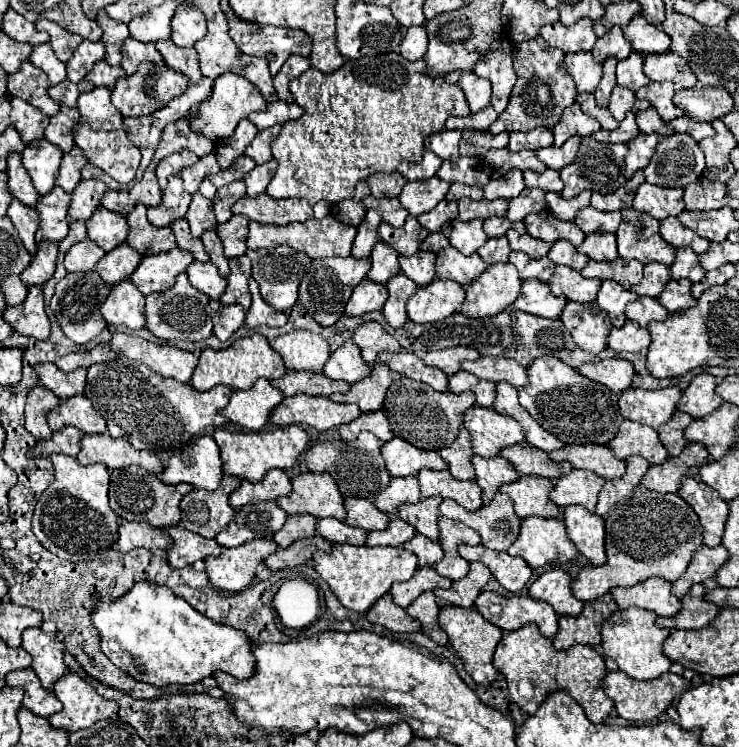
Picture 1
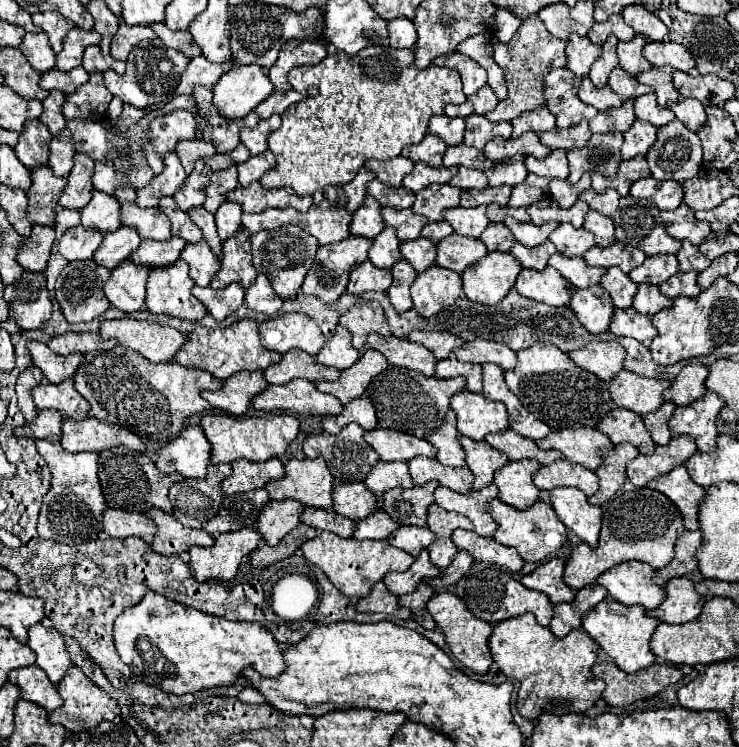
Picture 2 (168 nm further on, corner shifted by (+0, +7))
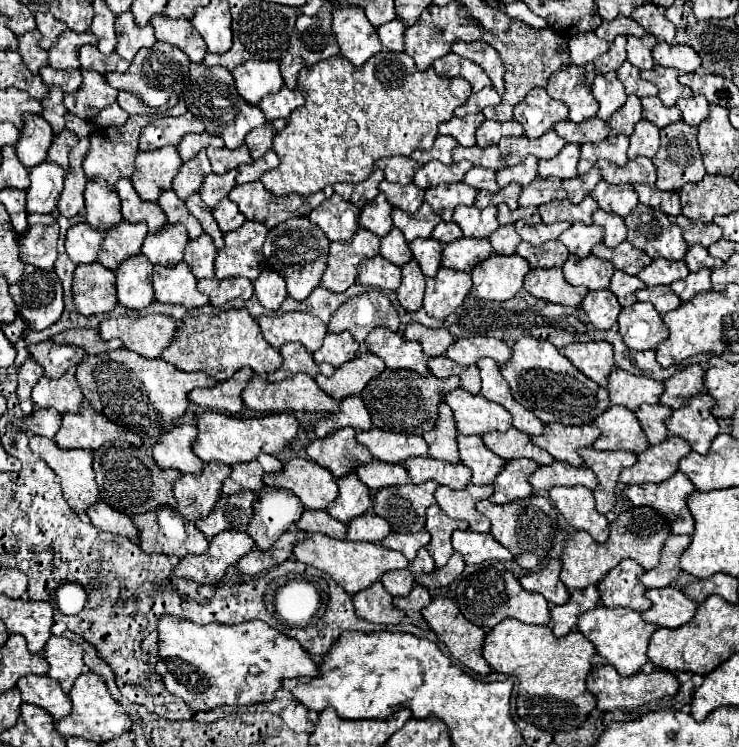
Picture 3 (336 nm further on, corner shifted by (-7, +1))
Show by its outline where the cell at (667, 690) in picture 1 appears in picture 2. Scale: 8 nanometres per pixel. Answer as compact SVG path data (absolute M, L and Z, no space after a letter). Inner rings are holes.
M612 661L594 663L592 673L606 683L602 699L610 707L628 709L634 701L642 701L654 697L664 687L678 683L682 679L682 671L674 665L650 665L636 673L626 673Z

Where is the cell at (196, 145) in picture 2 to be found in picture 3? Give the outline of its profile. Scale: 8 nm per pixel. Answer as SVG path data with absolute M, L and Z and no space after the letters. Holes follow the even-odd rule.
M199 133L199 135L185 135L177 147L181 161L187 163L189 159L193 159L201 149L205 147L223 147L223 139L215 137L215 135L207 135L207 133Z

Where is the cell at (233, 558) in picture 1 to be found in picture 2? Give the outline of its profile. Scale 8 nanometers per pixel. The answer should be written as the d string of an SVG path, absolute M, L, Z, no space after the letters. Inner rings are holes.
M254 529L222 533L214 539L212 547L192 547L188 551L190 573L200 583L208 579L228 581L238 573L238 567L260 543L262 537Z

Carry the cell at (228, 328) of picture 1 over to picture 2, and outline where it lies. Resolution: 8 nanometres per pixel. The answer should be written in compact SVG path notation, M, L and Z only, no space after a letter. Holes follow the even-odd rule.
M232 283L224 289L212 289L212 287L198 287L194 285L192 293L206 305L208 313L222 321L224 317L228 317L230 313L234 313L242 303L244 303L244 287Z

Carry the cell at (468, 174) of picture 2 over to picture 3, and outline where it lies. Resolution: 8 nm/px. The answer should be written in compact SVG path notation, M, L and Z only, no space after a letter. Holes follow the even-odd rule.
M471 167L463 179L467 185L475 187L475 189L485 189L489 193L497 193L499 191L499 185L495 183L495 173L493 171L487 171L483 167Z

